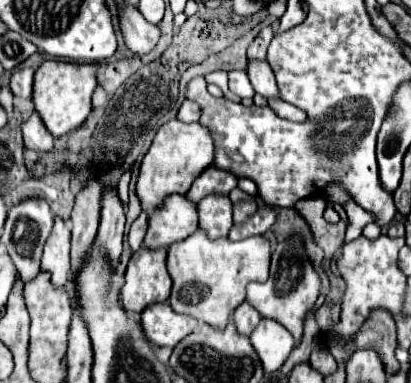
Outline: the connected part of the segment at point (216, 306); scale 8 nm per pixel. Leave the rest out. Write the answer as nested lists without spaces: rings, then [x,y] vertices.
[[[198,227],[190,237],[168,247],[168,273],[174,281],[170,305],[178,313],[196,317],[202,323],[226,327],[234,309],[246,299],[246,285],[250,281],[268,279],[270,269],[270,241],[264,235],[230,241],[228,237],[210,239]]]

